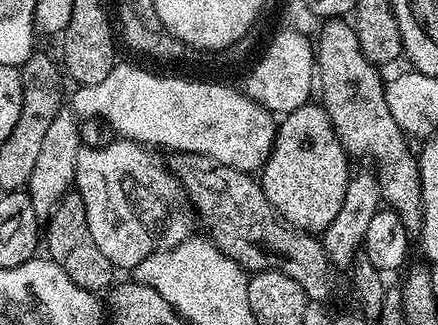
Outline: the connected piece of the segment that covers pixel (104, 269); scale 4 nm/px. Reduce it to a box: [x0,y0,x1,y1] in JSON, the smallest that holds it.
[43,190,115,293]

